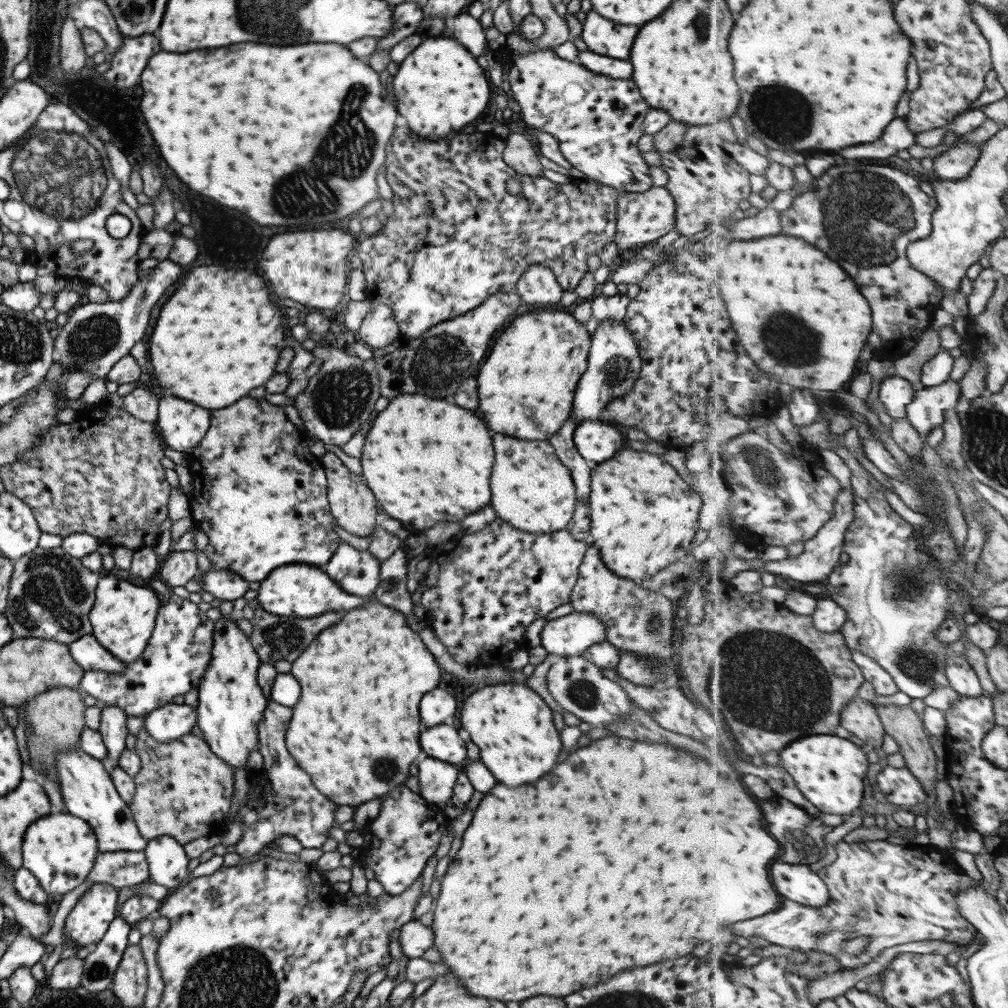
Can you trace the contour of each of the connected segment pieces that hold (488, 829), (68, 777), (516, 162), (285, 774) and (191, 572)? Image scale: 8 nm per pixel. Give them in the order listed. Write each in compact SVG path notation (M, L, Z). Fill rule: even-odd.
M615 735L590 742L557 764L557 772L551 770L533 784L521 784L517 788L497 784L491 788L491 792L484 794L472 812L469 826L463 832L461 847L450 859L441 878L439 894L431 908L434 914L429 926L433 933L431 948L441 952L443 965L449 967L449 972L465 984L471 996L519 1003L537 994L565 996L579 988L589 988L591 984L607 980L611 974L625 968L647 966L659 960L689 954L695 944L713 938L713 930L719 930L721 938L721 930L725 926L765 916L779 906L781 898L769 880L769 866L777 858L781 846L765 830L761 808L745 790L735 772L729 772L725 778L721 768L719 772L713 772L705 760L669 744L645 744Z
M75 748L57 751L54 765L65 810L91 828L96 837L98 852L142 852L145 849L148 841L139 835L128 804L117 794L103 762Z
M510 133L504 140L502 152L503 162L506 162L515 172L531 178L543 178L543 169L535 152L537 147L519 133Z
M271 700L265 705L263 716L257 723L257 746L262 756L261 778L267 780L268 789L261 794L261 800L249 801L249 792L253 790L249 782L245 802L241 802L239 810L235 812L237 821L243 823L243 834L235 844L235 853L240 858L248 858L267 845L267 842L287 834L293 836L303 848L321 849L328 837L329 828L337 826L333 813L335 804L323 796L309 780L309 775L299 768L291 753L284 745L285 733L290 721L291 708L284 707Z
M194 550L169 551L159 563L157 572L166 586L183 586L199 572Z

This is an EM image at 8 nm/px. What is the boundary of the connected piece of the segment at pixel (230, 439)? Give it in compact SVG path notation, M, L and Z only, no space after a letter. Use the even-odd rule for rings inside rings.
M241 398L227 408L209 412L209 428L203 438L188 451L190 459L187 468L193 484L190 493L190 520L193 526L204 532L208 538L203 551L207 560L210 560L213 569L233 571L247 582L257 582L263 580L273 568L277 568L285 562L301 562L303 560L305 563L321 566L332 557L337 548L337 542L340 541L333 531L334 518L330 515L326 499L326 476L320 464L320 458L309 451L303 438L304 434L305 431L299 430L285 417L281 406L270 404L264 398L257 398L257 400L255 398Z

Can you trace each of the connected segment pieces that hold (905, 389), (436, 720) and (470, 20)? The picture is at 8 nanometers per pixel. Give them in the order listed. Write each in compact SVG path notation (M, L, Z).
M893 376L885 377L881 382L879 400L893 418L907 417L907 408L914 403L915 396L914 384L910 380Z
M438 687L433 688L431 692L427 692L427 696L421 696L421 702L419 702L421 724L425 728L431 728L438 724L449 724L451 726L455 708L457 708L457 704L455 704L451 694L447 694L445 690Z
M466 11L450 17L449 24L453 38L459 44L463 44L473 56L484 54L489 49L484 29L481 28L479 21Z

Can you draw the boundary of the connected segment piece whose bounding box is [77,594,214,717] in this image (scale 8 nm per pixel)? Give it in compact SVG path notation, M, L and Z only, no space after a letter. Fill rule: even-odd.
M171 594L166 604L159 606L151 636L139 658L128 663L122 672L83 671L77 691L93 696L102 706L122 708L126 716L144 717L148 712L171 703L173 696L183 696L188 690L196 690L210 659L213 623L203 611L197 609L197 605Z

